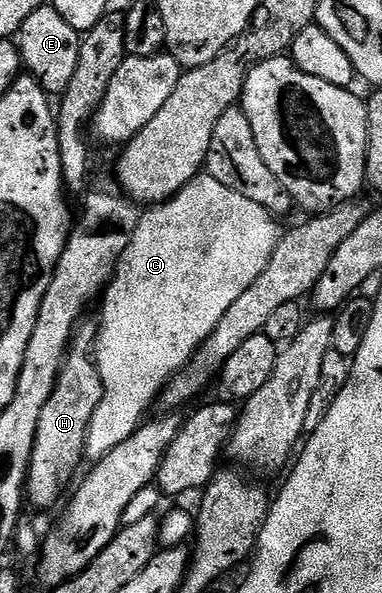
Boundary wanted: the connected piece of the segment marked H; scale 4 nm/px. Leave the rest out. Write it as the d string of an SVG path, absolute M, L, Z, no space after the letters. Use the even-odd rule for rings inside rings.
M89 318L79 320L74 327L74 336L70 339L70 350L66 353L66 361L62 364L60 374L56 378L56 386L52 390L52 398L44 406L40 413L40 426L36 426L36 442L32 446L32 458L30 459L30 472L26 476L26 493L28 504L34 508L50 508L62 496L66 487L71 487L70 479L74 471L81 466L86 456L86 439L90 433L92 414L96 414L96 406L104 398L104 382L98 369L98 361L94 355L98 342L99 325L94 324Z

